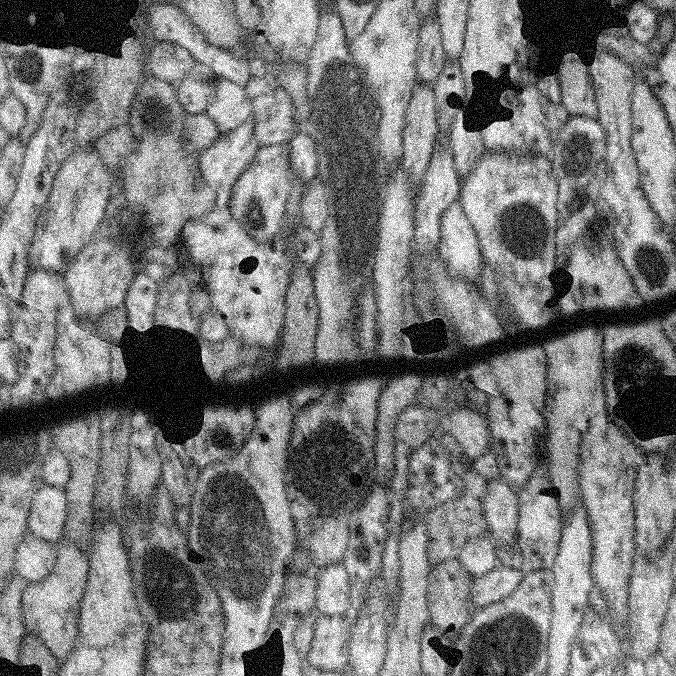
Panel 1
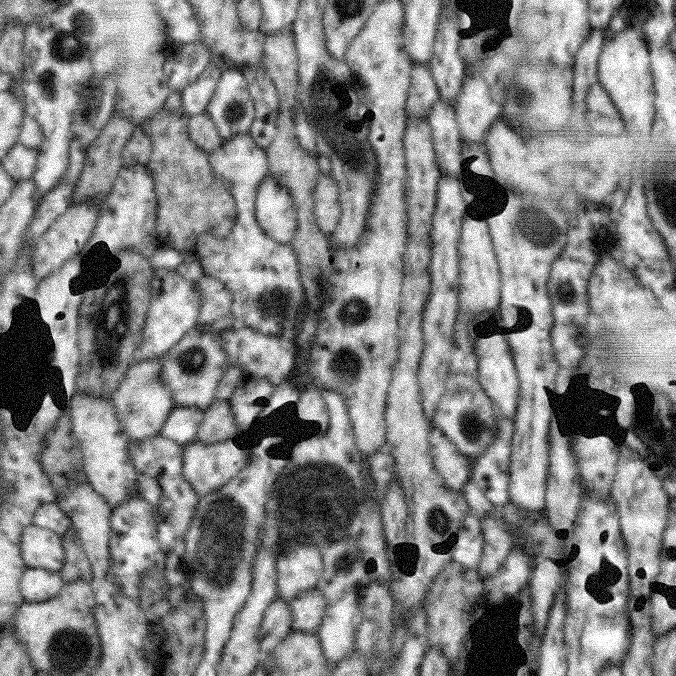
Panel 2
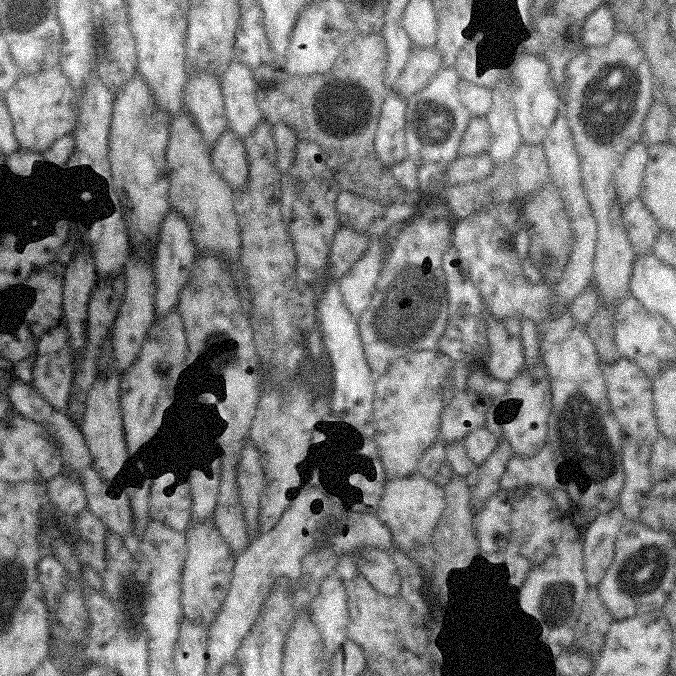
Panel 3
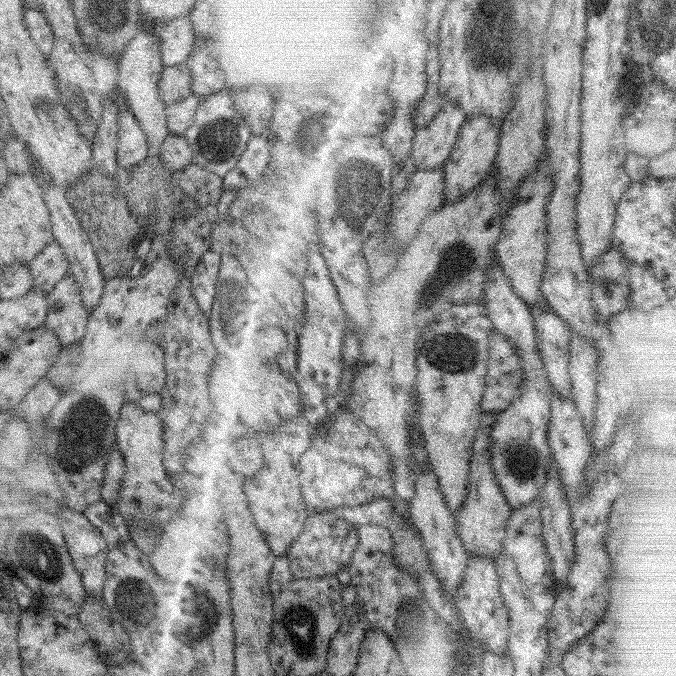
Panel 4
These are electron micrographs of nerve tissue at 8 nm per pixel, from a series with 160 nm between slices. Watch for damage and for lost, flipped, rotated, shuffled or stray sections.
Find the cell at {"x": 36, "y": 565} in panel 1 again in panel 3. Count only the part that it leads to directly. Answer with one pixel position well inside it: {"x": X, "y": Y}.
{"x": 636, "y": 652}

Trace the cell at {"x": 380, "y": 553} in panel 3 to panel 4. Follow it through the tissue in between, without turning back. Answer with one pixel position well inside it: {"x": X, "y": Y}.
{"x": 328, "y": 540}

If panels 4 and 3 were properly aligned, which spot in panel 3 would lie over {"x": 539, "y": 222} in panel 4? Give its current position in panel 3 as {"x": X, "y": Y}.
{"x": 129, "y": 219}

